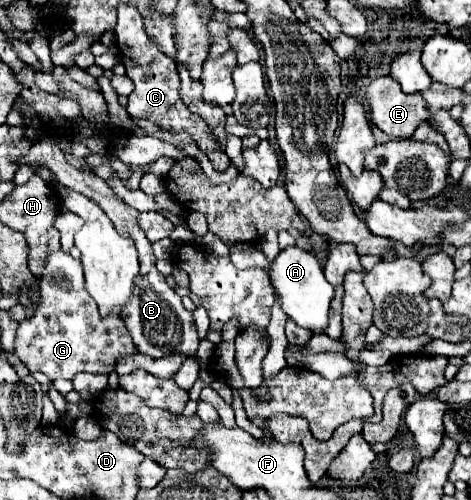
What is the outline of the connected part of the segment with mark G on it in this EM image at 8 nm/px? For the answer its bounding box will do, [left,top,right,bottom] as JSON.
[16,250,136,380]

